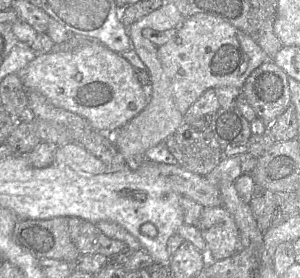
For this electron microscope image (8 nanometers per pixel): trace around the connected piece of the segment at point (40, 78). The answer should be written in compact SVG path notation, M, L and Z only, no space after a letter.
M93 41L71 51L37 54L18 75L27 91L36 91L56 107L82 116L94 129L111 133L149 102L148 90L137 80L135 69L119 54Z

